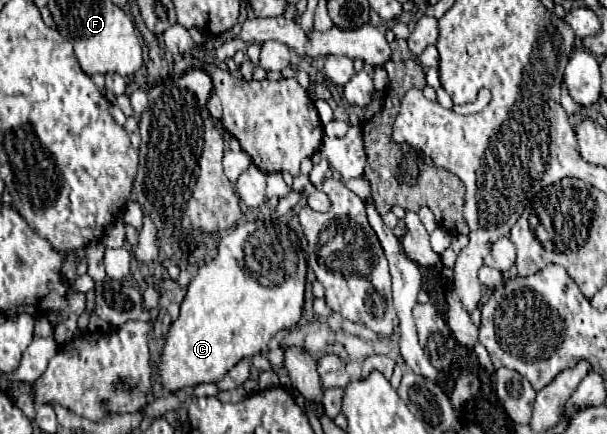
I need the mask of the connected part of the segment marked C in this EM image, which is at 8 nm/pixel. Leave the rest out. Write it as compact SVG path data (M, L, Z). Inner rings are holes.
M244 222L218 242L218 252L212 260L204 262L188 284L186 298L180 306L180 316L172 322L164 354L160 360L160 382L166 390L176 392L184 386L202 382L218 382L242 358L250 358L264 350L268 342L280 332L294 328L304 310L306 290L306 258L298 234L282 222ZM244 248L250 248L250 262Z

